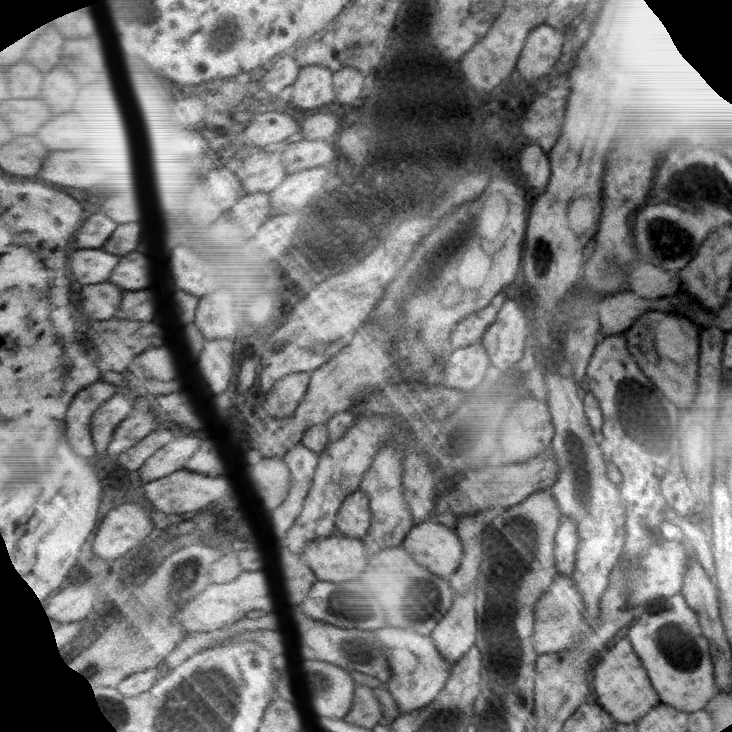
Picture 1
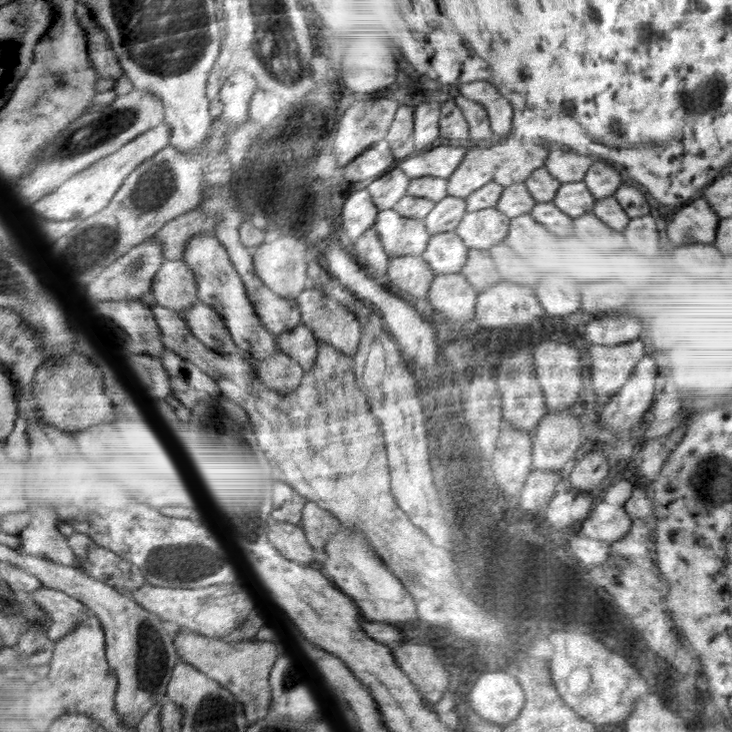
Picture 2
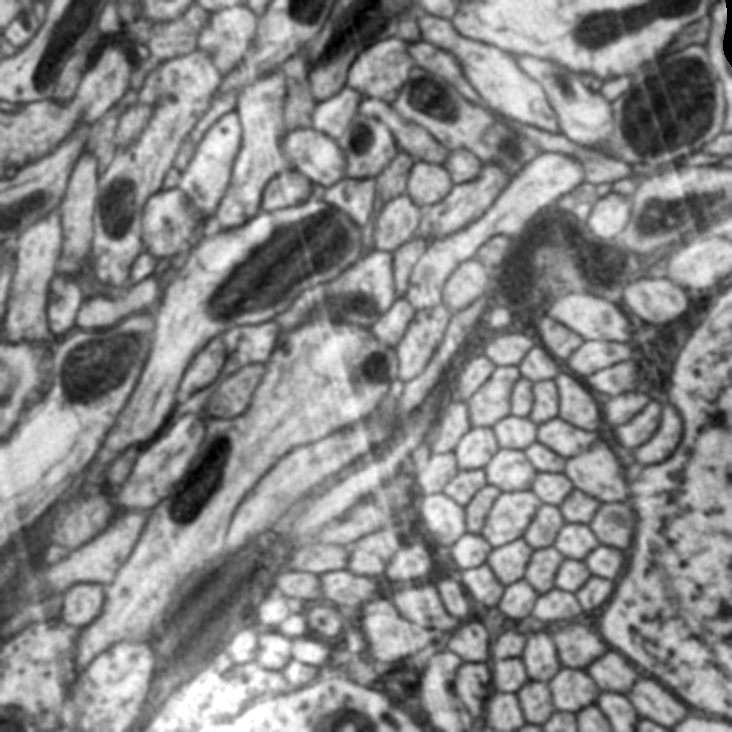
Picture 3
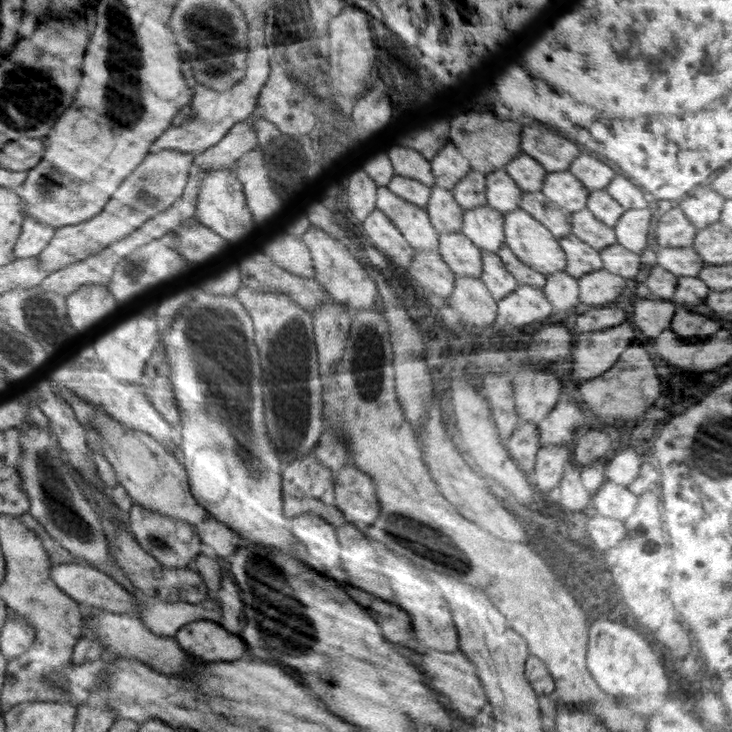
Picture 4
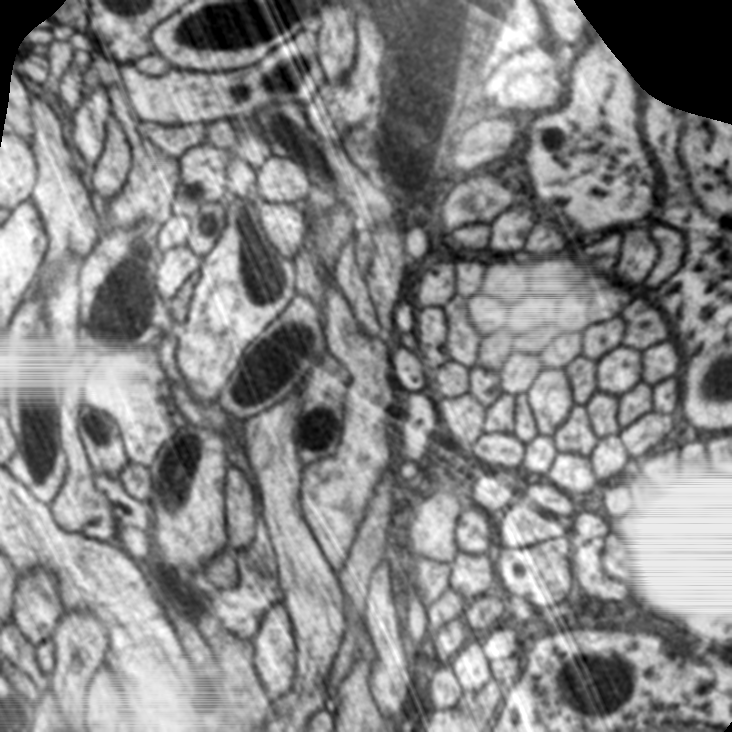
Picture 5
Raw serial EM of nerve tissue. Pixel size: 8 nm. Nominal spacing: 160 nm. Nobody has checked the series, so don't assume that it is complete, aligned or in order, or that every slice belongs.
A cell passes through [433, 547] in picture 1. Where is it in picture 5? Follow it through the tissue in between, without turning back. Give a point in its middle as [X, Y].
[179, 267]

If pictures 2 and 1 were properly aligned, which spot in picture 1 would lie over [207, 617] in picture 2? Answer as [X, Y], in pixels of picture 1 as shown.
[678, 360]

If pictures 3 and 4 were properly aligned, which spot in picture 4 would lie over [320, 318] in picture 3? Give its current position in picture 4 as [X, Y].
[297, 394]

